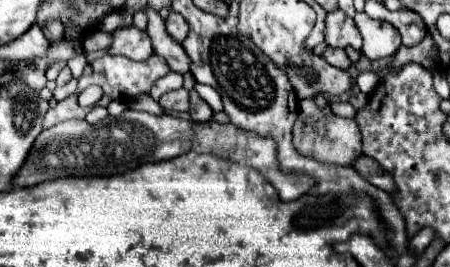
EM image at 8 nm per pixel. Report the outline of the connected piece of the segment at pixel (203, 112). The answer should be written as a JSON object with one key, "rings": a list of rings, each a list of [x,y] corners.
{"rings":[[[190,91],[190,117],[192,117],[192,121],[210,121],[212,115],[214,115],[214,111],[210,109],[210,105],[196,91]]]}

